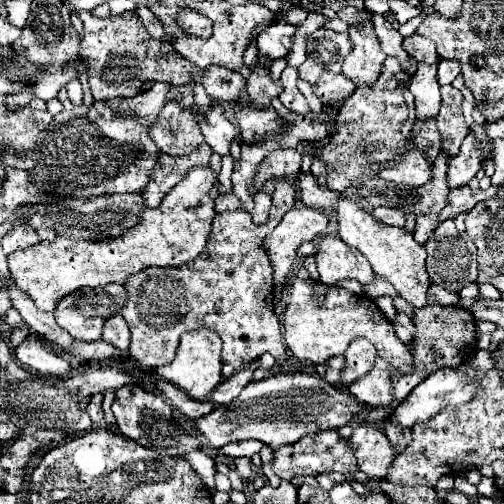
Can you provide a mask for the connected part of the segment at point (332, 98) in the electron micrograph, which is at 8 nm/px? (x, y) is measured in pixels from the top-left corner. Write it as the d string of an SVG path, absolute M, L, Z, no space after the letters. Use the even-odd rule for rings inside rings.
M325 72L325 76L321 76L321 82L313 86L313 92L321 98L323 104L339 104L347 100L353 94L353 90L355 86L343 74L331 72Z

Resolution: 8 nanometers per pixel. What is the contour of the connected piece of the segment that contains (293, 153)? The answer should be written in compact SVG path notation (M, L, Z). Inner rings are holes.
M279 148L275 152L271 152L269 156L263 158L263 162L259 164L259 172L255 176L255 190L257 192L265 180L269 178L289 178L293 176L293 172L299 172L299 152L297 150L289 150L289 148Z

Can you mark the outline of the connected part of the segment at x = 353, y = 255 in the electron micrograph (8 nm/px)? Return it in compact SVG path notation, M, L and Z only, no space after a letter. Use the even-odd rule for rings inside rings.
M323 238L317 242L317 268L319 280L327 286L341 280L357 280L361 286L367 286L375 280L375 274L359 250L347 246L341 238Z

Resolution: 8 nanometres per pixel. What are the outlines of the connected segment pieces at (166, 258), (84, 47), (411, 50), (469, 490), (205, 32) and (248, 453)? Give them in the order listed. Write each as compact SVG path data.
M193 168L189 170L189 174L181 180L181 184L177 184L161 202L161 208L145 208L143 216L139 220L139 224L135 228L131 228L129 232L125 232L119 238L113 238L109 242L91 242L91 240L83 240L83 238L55 238L53 242L39 242L33 248L21 250L21 252L13 252L7 260L9 260L9 270L13 274L13 282L19 290L23 290L25 294L29 294L29 298L35 302L35 306L43 312L53 312L57 302L79 290L85 286L105 286L109 282L117 282L117 284L125 284L125 280L129 276L139 274L145 268L151 266L161 266L161 268L169 268L169 266L181 266L193 258L197 258L205 246L205 240L209 236L209 228L211 228L211 220L215 216L213 210L213 200L209 198L209 190L215 182L215 172L211 168Z
M76 11L85 32L81 40L81 58L87 60L88 81L95 100L129 98L153 86L153 82L169 82L173 86L187 86L197 74L197 66L183 58L169 42L151 38L145 24L133 14L97 18L87 11Z
M409 36L409 38L403 38L403 48L405 52L411 56L413 60L413 68L417 68L417 64L437 64L439 60L439 54L435 50L435 44L433 40L425 38L425 36Z
M463 475L454 477L454 489L469 497L477 496L477 487L470 484Z
M197 12L181 14L179 24L191 36L199 36L199 38L209 38L211 36L211 20L201 16L201 14L197 14Z
M246 440L243 442L229 443L223 448L219 448L223 454L227 454L232 458L248 457L251 458L253 454L257 454L261 450L261 441L258 440Z

